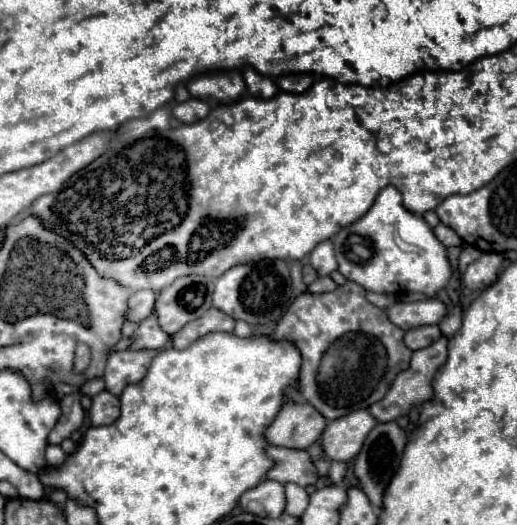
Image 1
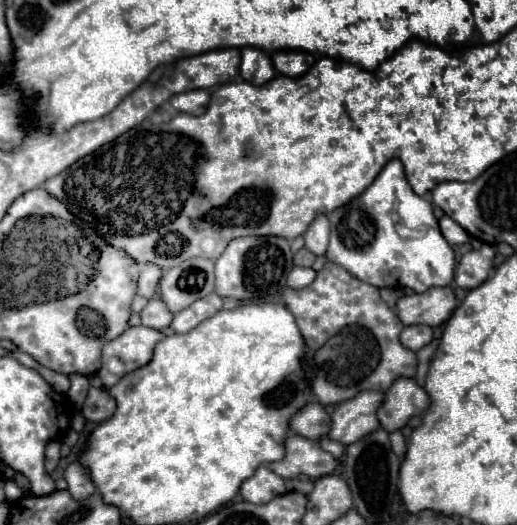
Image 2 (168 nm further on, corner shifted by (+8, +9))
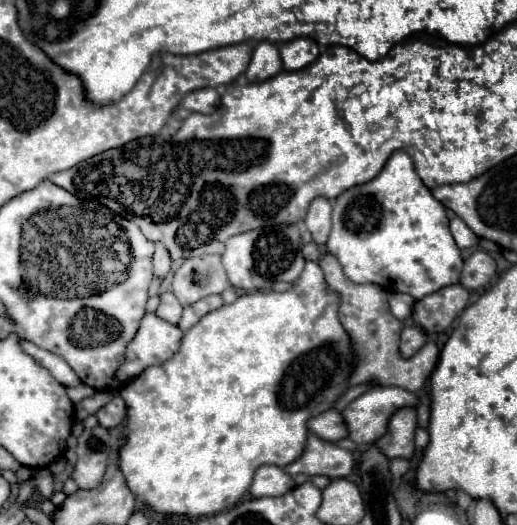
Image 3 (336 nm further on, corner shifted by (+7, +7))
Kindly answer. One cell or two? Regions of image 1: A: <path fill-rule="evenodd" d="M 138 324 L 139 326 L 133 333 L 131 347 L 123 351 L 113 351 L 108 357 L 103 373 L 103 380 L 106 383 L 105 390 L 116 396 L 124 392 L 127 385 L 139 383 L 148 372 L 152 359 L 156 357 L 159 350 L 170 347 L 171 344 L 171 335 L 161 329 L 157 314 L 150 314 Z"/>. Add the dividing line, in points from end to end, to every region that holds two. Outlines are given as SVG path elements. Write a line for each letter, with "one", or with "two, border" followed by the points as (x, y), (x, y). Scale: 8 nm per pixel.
A: two, border (130, 347), (133, 349), (152, 348), (158, 350)

